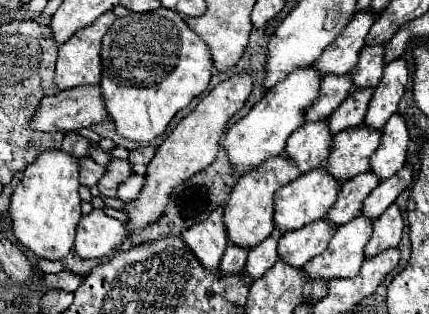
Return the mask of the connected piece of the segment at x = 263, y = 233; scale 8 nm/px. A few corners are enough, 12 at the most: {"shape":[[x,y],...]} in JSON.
{"shape":[[287,157],[239,177],[225,207],[229,241],[275,229],[273,197],[301,175]]}

